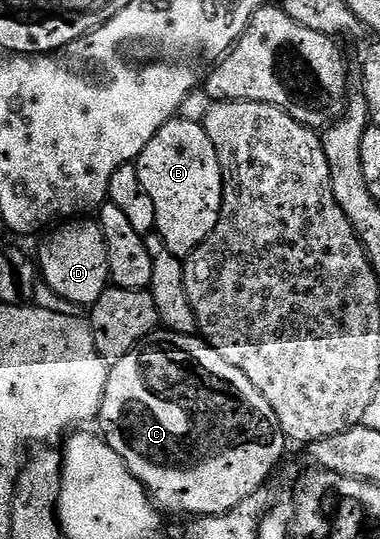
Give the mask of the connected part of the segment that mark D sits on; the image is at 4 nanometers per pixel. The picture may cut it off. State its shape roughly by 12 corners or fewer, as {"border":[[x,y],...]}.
{"border":[[68,219],[41,243],[43,284],[81,307],[110,285],[99,224]]}

